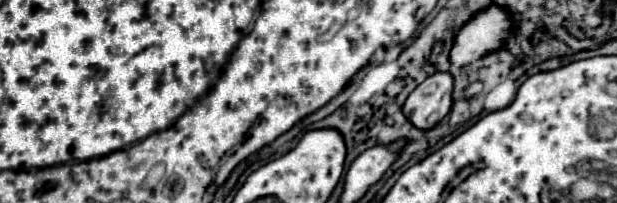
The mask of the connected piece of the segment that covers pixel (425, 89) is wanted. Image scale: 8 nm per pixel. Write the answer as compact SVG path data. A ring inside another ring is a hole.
M435 72L421 82L405 100L405 118L421 130L431 130L451 110L453 78L449 72Z

